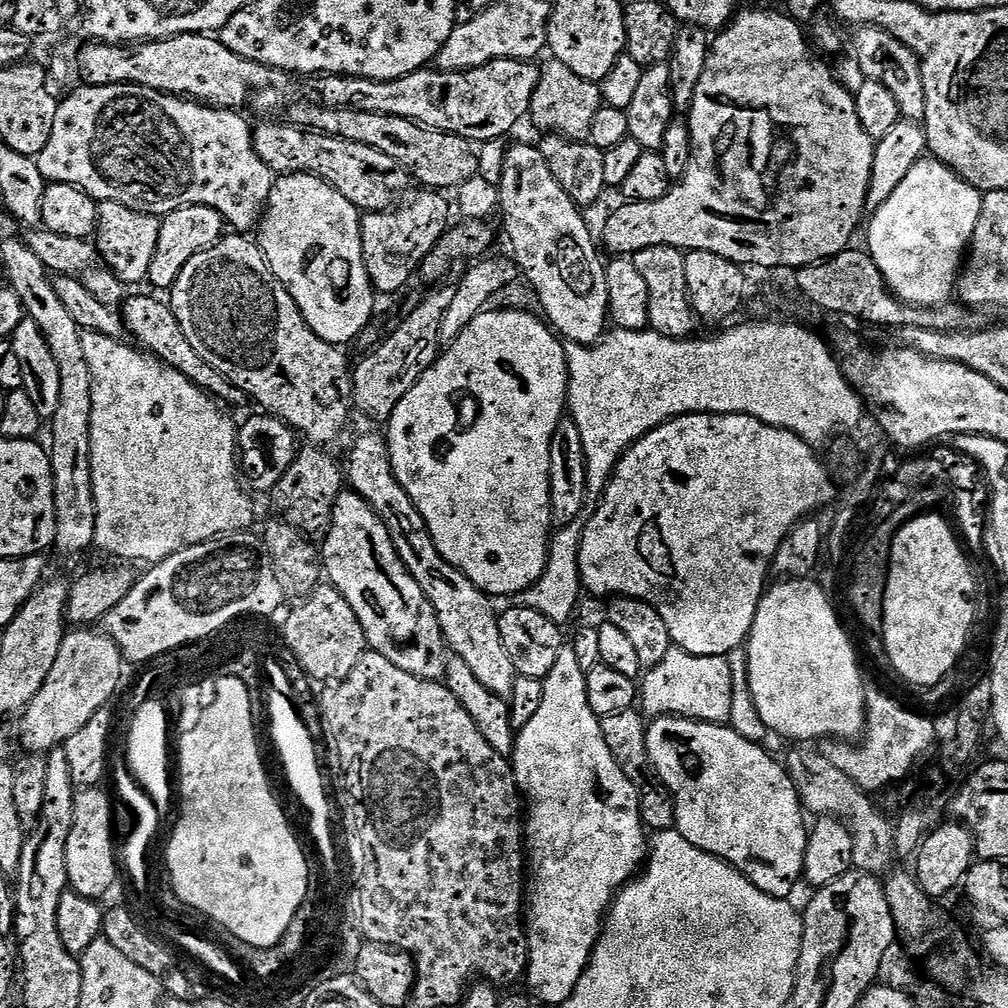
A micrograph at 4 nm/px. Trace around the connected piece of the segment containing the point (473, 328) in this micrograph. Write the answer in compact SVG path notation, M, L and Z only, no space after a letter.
M504 308L501 312L492 311L485 310L476 315L470 326L466 326L462 334L458 334L456 341L447 345L437 355L434 363L422 374L422 378L418 378L410 394L406 394L402 402L398 402L394 414L386 422L386 443L392 473L406 490L406 494L410 494L414 506L422 514L434 546L440 551L442 558L446 558L446 562L453 564L459 572L466 574L466 578L470 578L474 586L487 592L489 597L515 598L518 593L538 582L548 561L548 546L554 532L550 506L550 442L554 438L554 430L558 430L558 422L566 416L568 363L564 344L539 315L536 317L532 312L519 312L516 308Z

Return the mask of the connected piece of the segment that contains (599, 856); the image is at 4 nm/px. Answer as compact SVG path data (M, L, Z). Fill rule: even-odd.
M571 646L561 648L554 666L550 666L550 674L544 677L544 689L542 690L542 702L534 713L534 718L526 722L526 726L518 729L516 745L512 748L510 763L512 773L516 775L516 786L520 789L521 797L526 801L526 935L528 938L528 970L526 973L526 985L544 1004L556 1004L563 1006L574 994L574 986L578 986L578 978L586 970L586 966L592 957L592 951L596 940L603 928L605 915L611 907L617 892L629 883L641 871L646 857L650 851L649 841L644 840L646 829L644 819L640 817L640 799L634 790L634 782L622 774L618 762L614 762L614 754L610 754L610 746L606 746L606 738L602 738L601 717L590 710L586 698L586 678L588 673L578 666L578 658L574 655Z

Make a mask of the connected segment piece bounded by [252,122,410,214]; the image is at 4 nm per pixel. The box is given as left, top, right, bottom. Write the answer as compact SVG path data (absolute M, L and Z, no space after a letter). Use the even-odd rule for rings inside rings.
M288 122L283 123L257 123L252 134L258 158L262 158L262 162L266 162L274 174L308 172L322 178L364 214L391 209L410 185L408 169L394 162L390 154L382 154L382 150L340 140L336 136L325 136L322 132L297 128Z

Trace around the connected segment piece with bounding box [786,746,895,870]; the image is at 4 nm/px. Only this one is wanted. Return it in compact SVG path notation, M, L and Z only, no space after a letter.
M796 746L786 759L786 767L792 776L793 784L805 809L809 813L816 812L817 817L834 816L843 820L848 831L852 834L853 857L864 859L863 867L868 870L880 870L883 864L894 860L895 842L894 831L890 820L876 809L871 795L857 786L846 774L838 770L833 763L828 762L819 750L808 746Z

